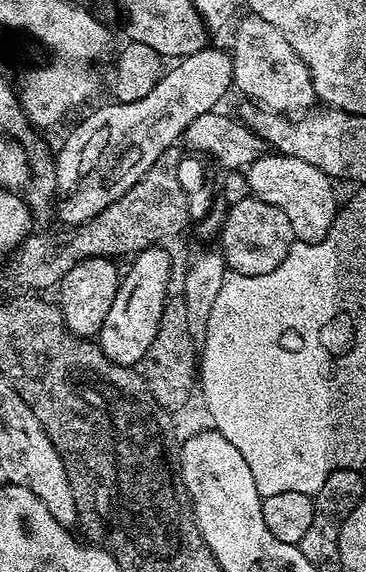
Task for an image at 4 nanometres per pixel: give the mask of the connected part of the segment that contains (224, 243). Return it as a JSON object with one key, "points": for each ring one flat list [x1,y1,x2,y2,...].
{"points":[[244,195,241,201,233,200,229,204,225,225,219,233,218,248,231,272,266,275,266,271,274,271,274,267,286,259,295,240,294,227,290,219,286,219,286,211,257,197]]}

